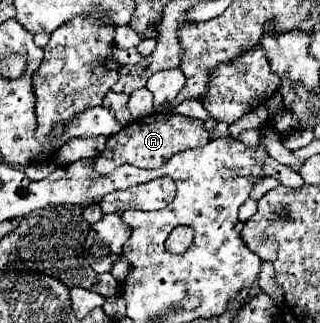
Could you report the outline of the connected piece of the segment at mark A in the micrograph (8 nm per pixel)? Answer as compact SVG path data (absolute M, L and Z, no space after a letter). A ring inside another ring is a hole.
M150 114L148 118L128 124L118 134L110 136L106 142L106 148L94 162L94 170L100 174L108 174L122 164L132 164L138 168L160 168L162 164L166 164L166 160L170 160L170 156L182 150L198 148L208 140L210 140L210 134L204 128L202 120L186 118L180 114Z

